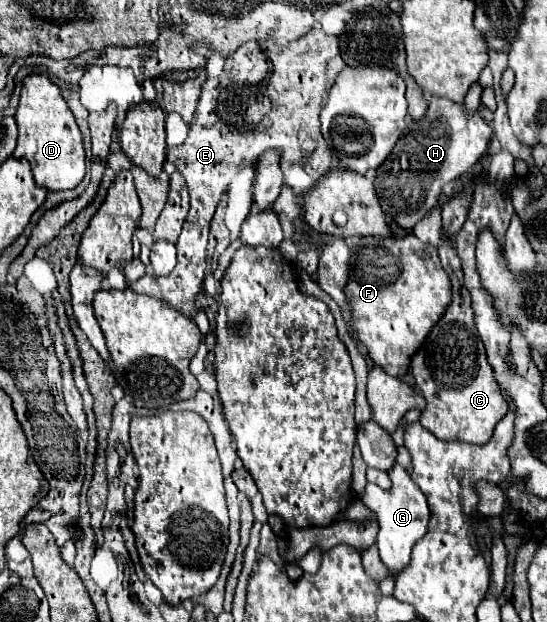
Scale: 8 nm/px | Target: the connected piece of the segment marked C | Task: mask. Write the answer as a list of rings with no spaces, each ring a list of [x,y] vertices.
[[[440,243],[440,259],[446,275],[452,281],[452,301],[440,321],[432,327],[424,345],[412,355],[410,371],[416,379],[416,389],[426,399],[426,409],[420,415],[420,425],[442,441],[486,443],[494,425],[508,413],[506,397],[502,395],[494,371],[486,359],[484,343],[474,327],[472,299],[466,287],[460,285],[460,259],[450,243]]]

